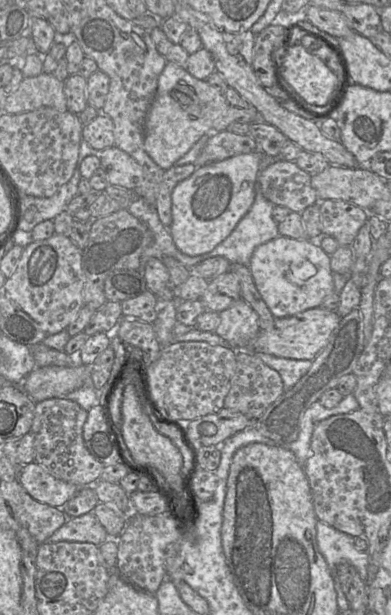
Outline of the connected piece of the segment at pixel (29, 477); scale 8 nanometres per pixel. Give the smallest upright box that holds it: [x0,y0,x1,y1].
[18,462,80,508]

